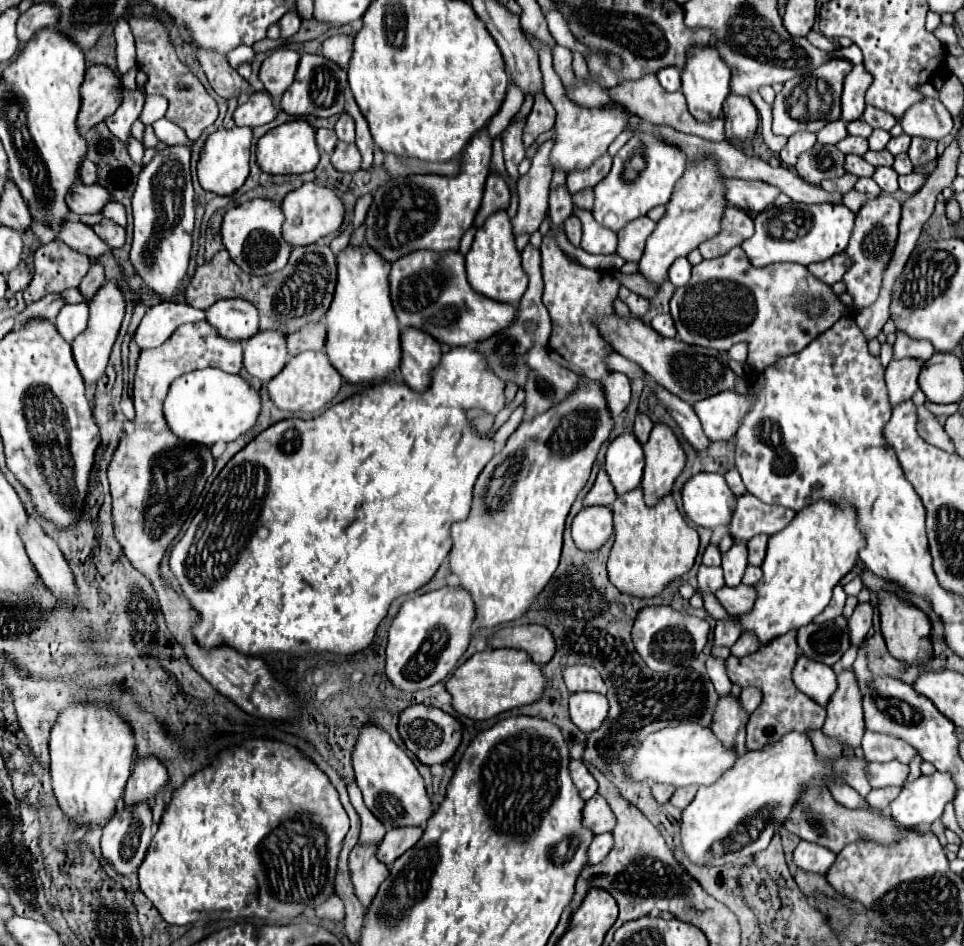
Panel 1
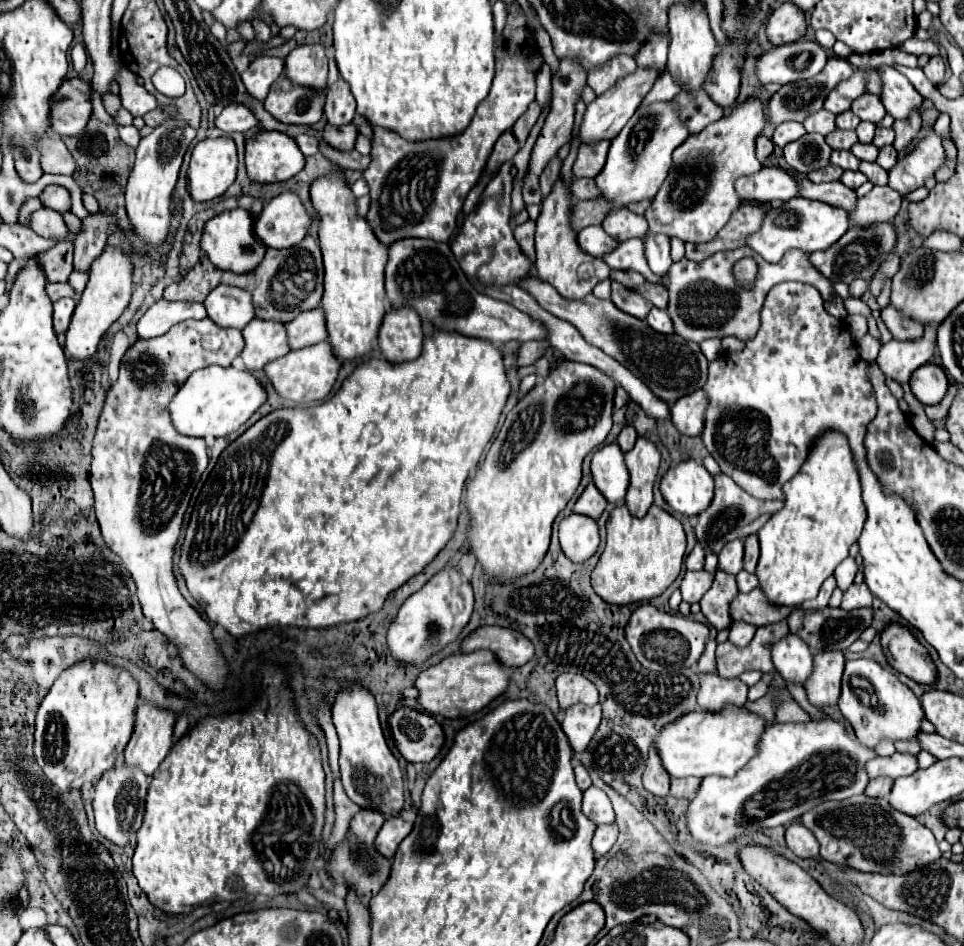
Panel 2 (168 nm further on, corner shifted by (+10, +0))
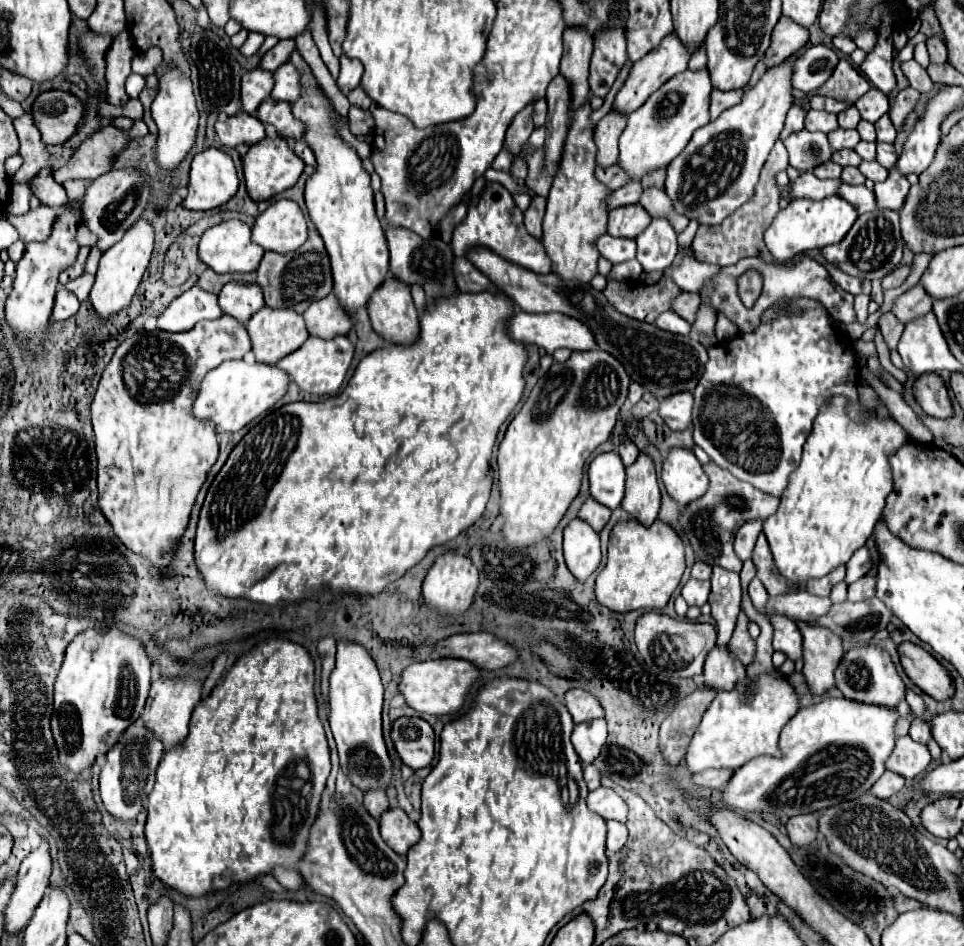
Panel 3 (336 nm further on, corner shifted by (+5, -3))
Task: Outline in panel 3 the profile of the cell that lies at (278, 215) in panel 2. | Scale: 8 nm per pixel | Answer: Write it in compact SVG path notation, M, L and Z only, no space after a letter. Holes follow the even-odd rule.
M277 200L263 214L257 216L253 226L253 238L263 250L293 252L307 240L307 222L297 202Z

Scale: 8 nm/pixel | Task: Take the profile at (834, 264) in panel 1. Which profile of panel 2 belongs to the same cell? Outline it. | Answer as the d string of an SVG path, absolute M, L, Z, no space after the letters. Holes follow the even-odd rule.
M886 221L884 225L868 225L868 229L860 229L852 225L832 247L826 251L816 251L810 255L810 261L814 267L826 275L830 281L842 281L842 283L852 283L854 279L862 277L870 281L884 261L884 257L896 247L896 229L892 221Z

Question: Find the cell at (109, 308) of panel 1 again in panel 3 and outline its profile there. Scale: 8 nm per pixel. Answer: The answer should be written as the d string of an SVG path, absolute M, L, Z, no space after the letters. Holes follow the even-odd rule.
M139 220L125 232L125 236L115 246L111 246L101 256L95 284L89 294L89 302L93 306L93 312L101 322L111 320L117 312L121 312L123 308L127 308L131 304L131 300L139 288L139 282L143 278L143 272L149 264L151 252L153 252L153 228L147 220Z

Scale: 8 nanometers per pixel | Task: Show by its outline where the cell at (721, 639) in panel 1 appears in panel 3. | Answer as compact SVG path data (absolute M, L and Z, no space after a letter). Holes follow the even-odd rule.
M707 464L703 466L703 470L711 482L709 492L701 496L701 500L687 506L687 510L681 514L681 524L695 550L695 558L705 560L711 566L741 572L741 560L737 560L737 554L733 552L735 532L749 520L767 520L769 516L773 516L773 512L777 512L779 508L779 498L737 480L731 472L719 468L717 464Z

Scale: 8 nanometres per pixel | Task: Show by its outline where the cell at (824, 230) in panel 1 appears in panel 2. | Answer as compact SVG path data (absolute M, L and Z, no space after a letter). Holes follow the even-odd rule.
M796 197L790 199L782 209L768 209L760 231L750 235L746 239L746 245L752 247L758 255L762 255L768 263L778 263L788 249L802 249L804 253L828 249L848 231L848 227L848 211L814 199Z

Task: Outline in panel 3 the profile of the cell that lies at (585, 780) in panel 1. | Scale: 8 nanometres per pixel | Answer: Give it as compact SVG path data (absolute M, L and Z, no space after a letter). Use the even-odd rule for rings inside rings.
M589 764L589 766L583 768L583 776L585 776L585 782L587 782L587 788L589 788L589 790L595 790L595 788L601 786L599 770L597 770L593 764Z

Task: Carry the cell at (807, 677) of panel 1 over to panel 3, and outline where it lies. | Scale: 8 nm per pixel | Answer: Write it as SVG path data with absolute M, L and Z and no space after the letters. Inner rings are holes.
M773 616L771 624L775 628L773 650L783 652L793 662L803 658L803 636L799 632L799 626L793 624L793 620L785 620L783 616Z

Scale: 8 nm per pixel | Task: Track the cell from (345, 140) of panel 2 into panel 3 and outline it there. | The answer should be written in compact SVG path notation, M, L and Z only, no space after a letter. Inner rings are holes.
M355 106L349 108L347 122L349 122L349 130L351 130L351 134L355 138L365 136L367 132L373 130L373 116L371 116L371 112L361 110L361 108L355 108Z

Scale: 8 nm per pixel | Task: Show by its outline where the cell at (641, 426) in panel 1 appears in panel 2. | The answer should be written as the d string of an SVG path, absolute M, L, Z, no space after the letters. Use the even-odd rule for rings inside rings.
M624 427L622 429L622 433L618 435L618 439L616 439L616 443L620 445L620 449L624 451L624 453L628 453L632 447L634 447L634 443L636 443L636 431L634 431L634 427Z

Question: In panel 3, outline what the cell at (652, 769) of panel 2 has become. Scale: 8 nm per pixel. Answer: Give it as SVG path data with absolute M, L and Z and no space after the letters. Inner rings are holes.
M697 688L693 694L683 698L661 724L659 748L669 766L677 766L685 756L685 744L689 744L693 730L701 722L701 716L705 714L713 698L715 692L709 692L709 688Z

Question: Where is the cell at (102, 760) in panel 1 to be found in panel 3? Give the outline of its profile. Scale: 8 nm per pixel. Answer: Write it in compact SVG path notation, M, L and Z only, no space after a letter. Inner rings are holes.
M85 630L65 652L61 672L55 680L51 734L59 762L73 774L91 768L107 742L119 742L121 734L139 720L151 678L151 662L143 646L119 630Z

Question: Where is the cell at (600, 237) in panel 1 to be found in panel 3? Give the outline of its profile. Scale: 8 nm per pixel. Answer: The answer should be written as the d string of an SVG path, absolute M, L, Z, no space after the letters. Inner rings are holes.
M603 234L595 242L599 254L607 258L613 264L625 262L635 258L635 240L625 240L625 238L613 238L609 234Z

